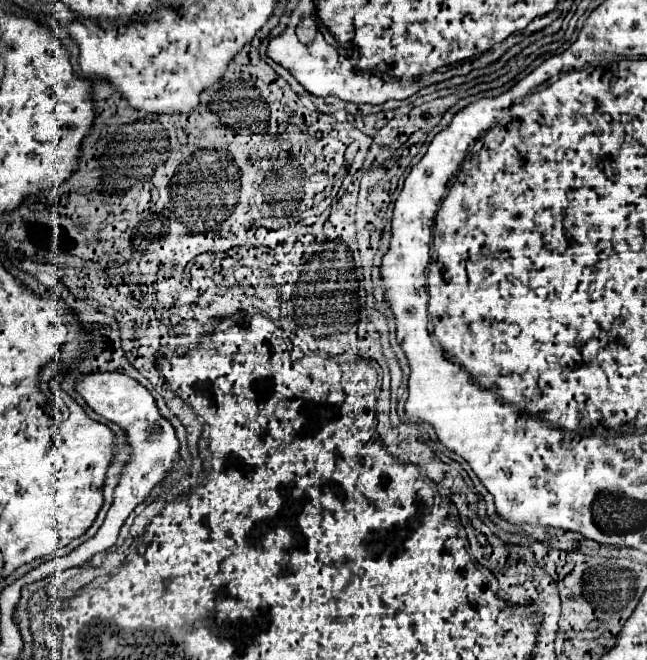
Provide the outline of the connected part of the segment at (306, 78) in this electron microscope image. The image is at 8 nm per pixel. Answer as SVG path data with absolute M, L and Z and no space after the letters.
M287 27L282 34L270 40L268 57L280 63L282 67L290 69L292 75L298 79L298 83L316 97L338 97L350 103L372 103L372 105L382 105L391 99L405 99L403 81L396 81L390 77L384 79L368 71L356 71L350 65L348 57L342 57L338 47L330 45L322 32L317 34L312 45L303 45L298 40L295 29Z

